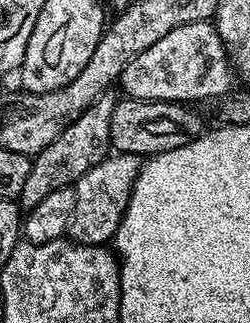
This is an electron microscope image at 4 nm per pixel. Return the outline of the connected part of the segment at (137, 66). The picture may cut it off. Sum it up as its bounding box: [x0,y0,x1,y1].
[118,21,233,103]

